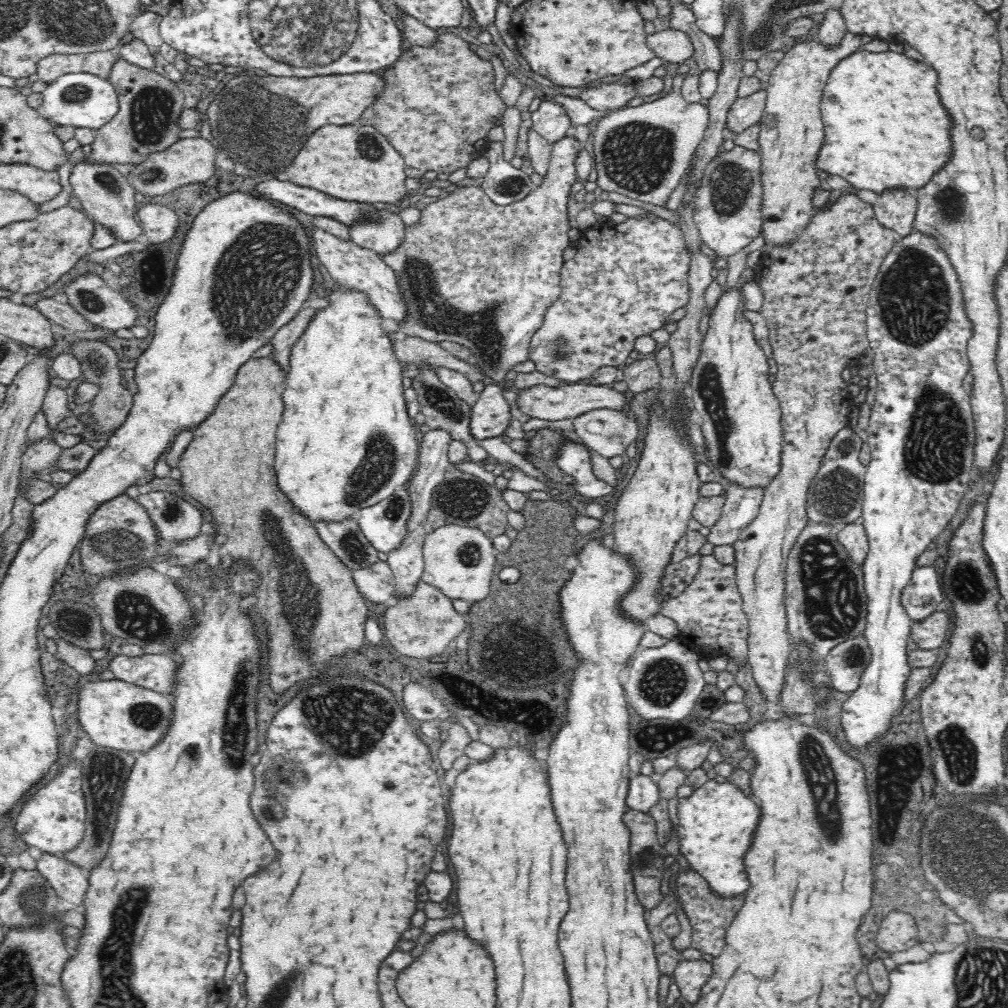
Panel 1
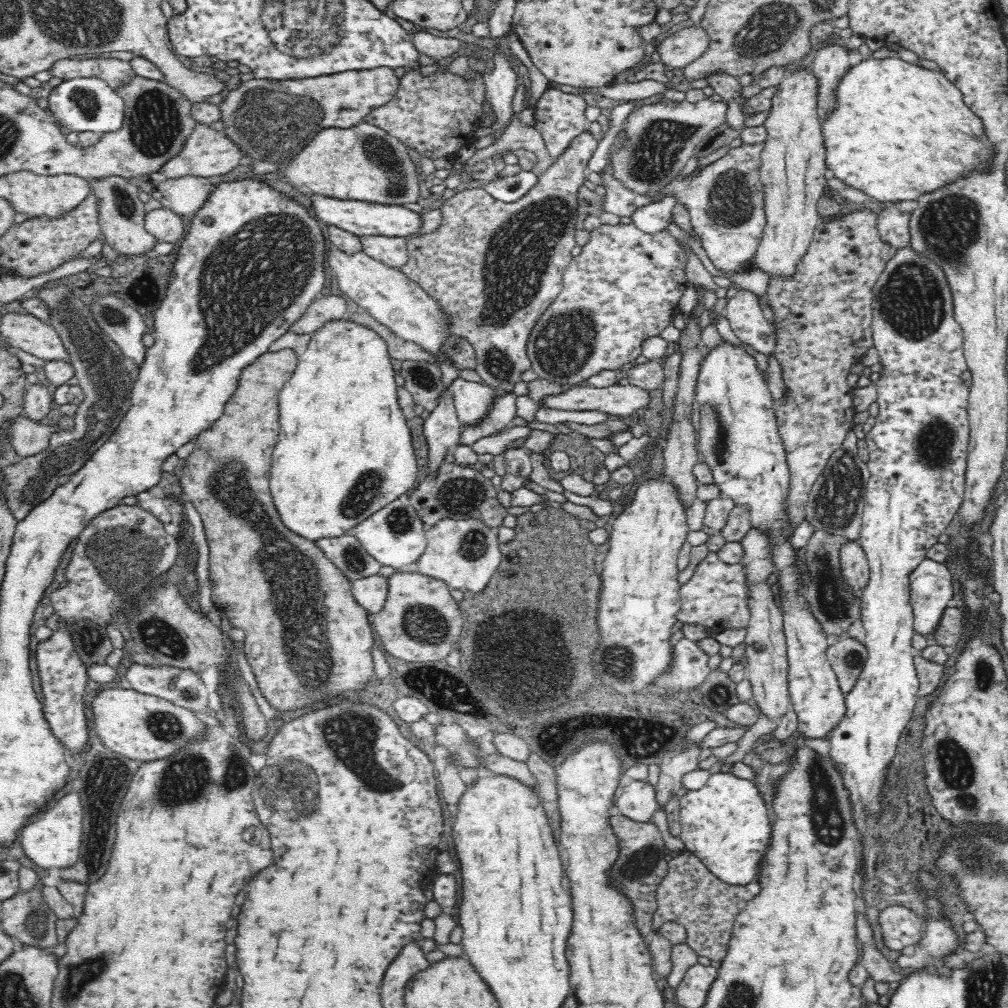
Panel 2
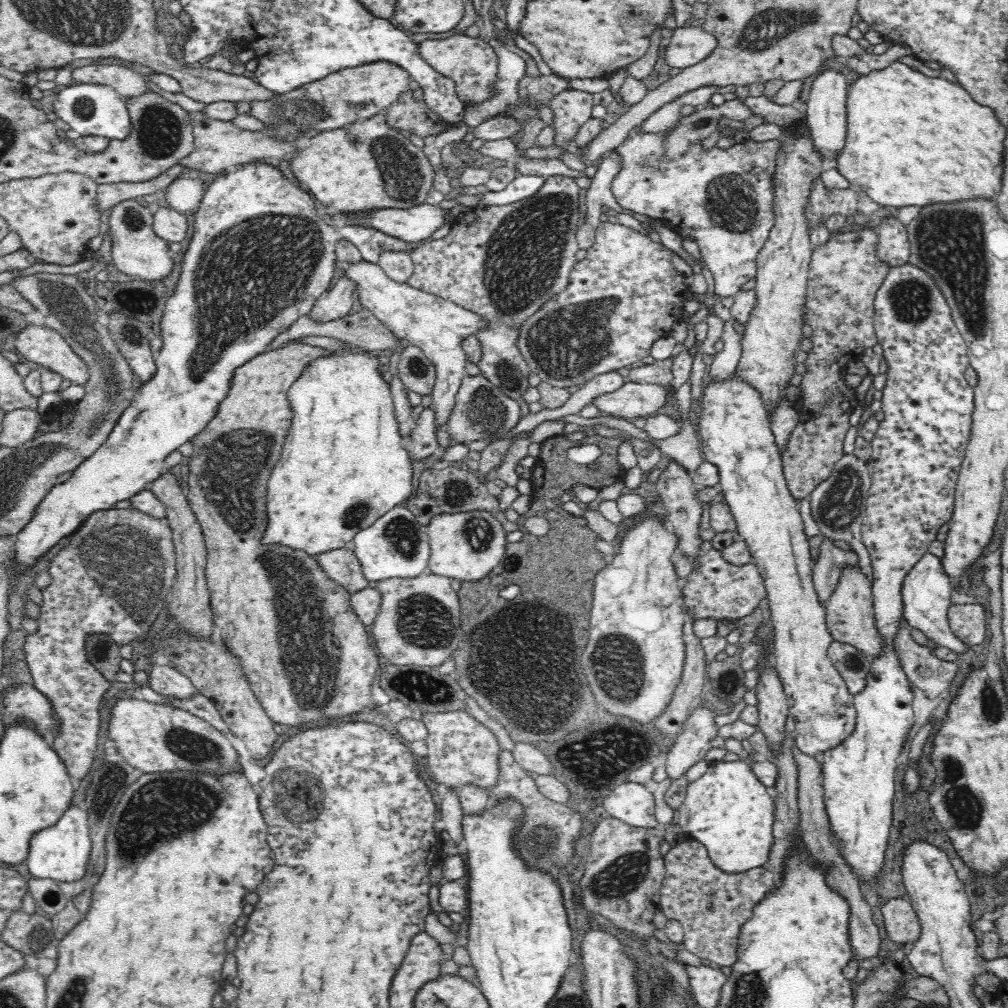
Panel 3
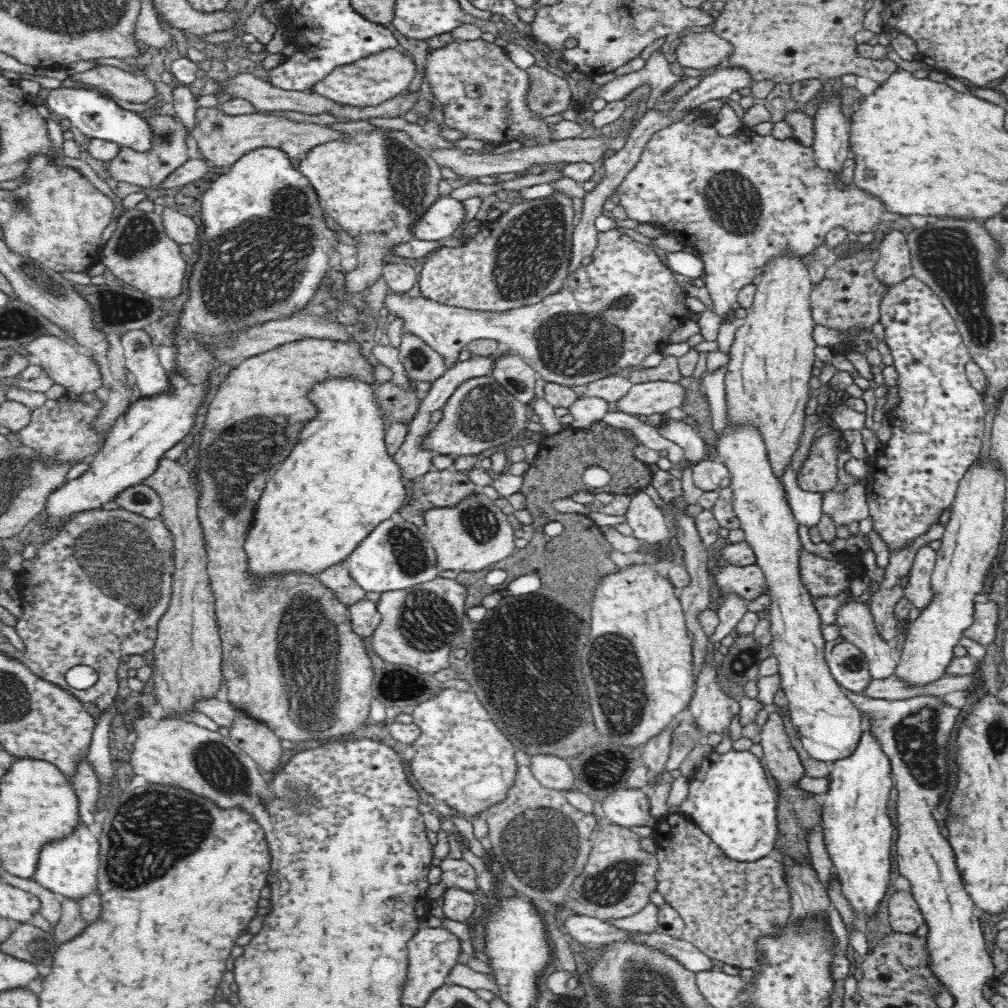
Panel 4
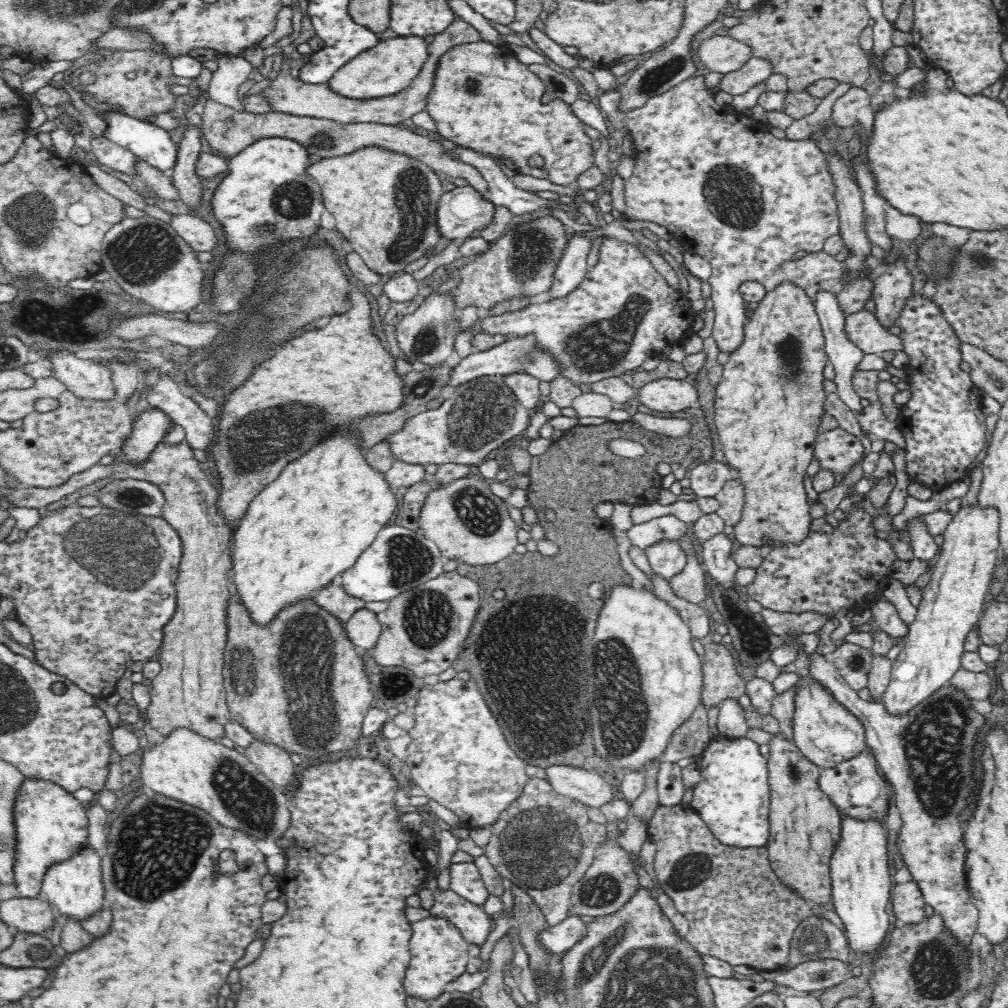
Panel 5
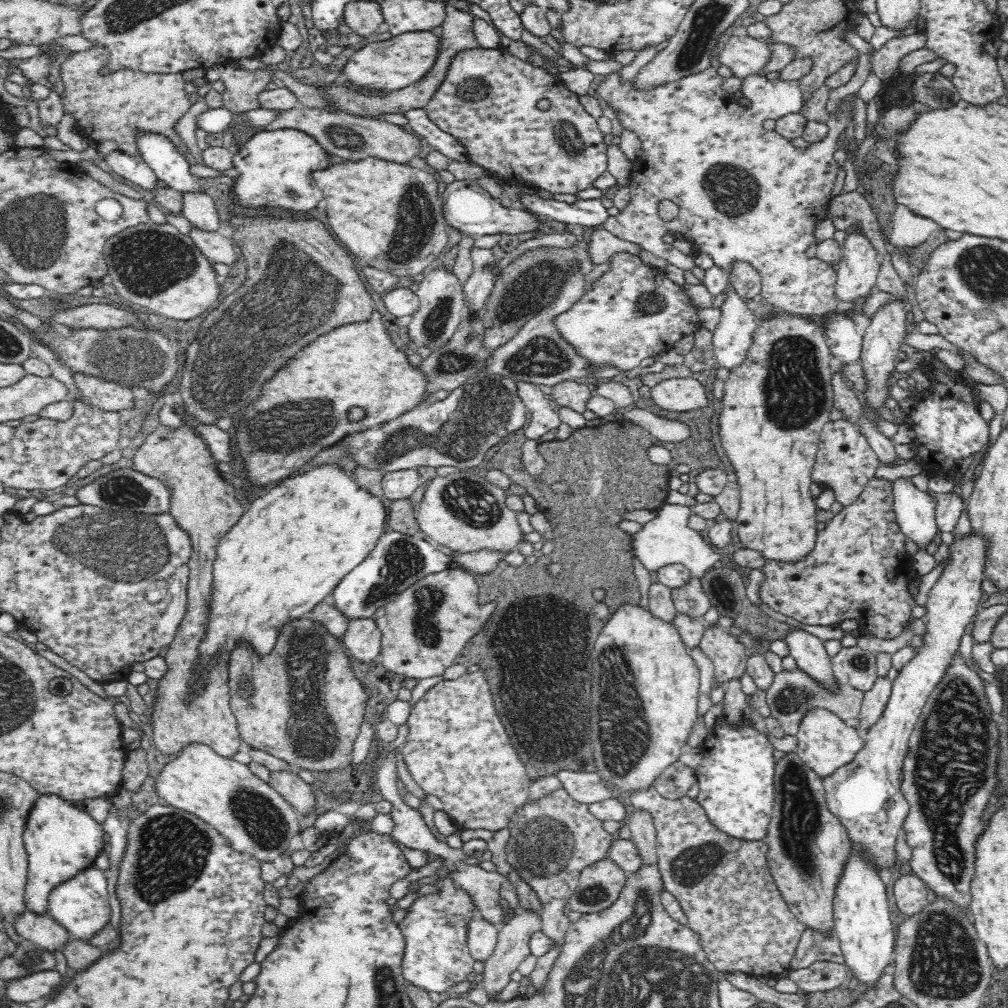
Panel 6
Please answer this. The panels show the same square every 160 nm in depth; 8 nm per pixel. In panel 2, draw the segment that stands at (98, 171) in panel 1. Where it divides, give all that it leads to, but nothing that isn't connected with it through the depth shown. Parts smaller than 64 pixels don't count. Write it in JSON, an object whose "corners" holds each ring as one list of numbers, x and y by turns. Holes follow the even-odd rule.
{"corners":[[104,176,86,179,90,192,96,195,98,205,98,223,101,227,102,239,106,246,116,250,120,255,136,256,152,251,157,239,151,236,144,227,144,203,138,197,139,189,134,182,123,176]]}

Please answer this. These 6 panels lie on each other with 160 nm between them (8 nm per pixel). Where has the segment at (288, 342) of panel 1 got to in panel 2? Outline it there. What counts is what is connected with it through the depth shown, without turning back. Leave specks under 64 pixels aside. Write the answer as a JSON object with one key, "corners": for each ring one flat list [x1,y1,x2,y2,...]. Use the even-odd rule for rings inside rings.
{"corners":[[319,296,288,331,312,335,322,324,334,318,342,318,345,312,346,302,340,296]]}

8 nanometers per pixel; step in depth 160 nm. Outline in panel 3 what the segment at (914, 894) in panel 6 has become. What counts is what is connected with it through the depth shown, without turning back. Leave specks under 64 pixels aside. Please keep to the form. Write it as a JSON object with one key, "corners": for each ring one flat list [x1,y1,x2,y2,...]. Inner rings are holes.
{"corners":[[903,898,890,899,881,908,881,913,890,940,911,946,920,938,921,924,910,901]]}

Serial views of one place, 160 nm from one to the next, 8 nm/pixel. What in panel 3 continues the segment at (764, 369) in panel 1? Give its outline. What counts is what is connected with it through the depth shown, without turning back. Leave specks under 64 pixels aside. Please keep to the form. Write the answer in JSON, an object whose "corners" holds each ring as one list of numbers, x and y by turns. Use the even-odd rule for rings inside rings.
{"corners":[[734,372,728,379,710,379,700,398,697,434,705,460,718,469,718,482,725,501,737,522,737,532,744,540,765,580,765,589,771,612,770,623,773,627,773,656,775,668,782,681,789,704,789,715,796,720,793,734,794,746,799,752,814,757,817,752,835,748,855,728,857,713,853,695,845,680,837,671,828,654,833,636,827,627,825,607,819,601,813,585,813,562,810,558,808,537,804,533,803,519,799,504,791,495,785,474,781,451,777,445,769,410,763,403,763,396,748,381]]}

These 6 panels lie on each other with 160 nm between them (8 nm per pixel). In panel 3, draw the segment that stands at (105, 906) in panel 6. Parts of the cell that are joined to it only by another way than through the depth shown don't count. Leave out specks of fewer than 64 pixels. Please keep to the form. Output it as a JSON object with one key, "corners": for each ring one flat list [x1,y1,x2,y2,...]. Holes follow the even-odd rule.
{"corners":[[76,805,68,806,68,810,56,820,56,824,43,828,32,834,26,864,36,878,52,878,64,882,78,880,84,874,91,850,90,831,87,812]]}

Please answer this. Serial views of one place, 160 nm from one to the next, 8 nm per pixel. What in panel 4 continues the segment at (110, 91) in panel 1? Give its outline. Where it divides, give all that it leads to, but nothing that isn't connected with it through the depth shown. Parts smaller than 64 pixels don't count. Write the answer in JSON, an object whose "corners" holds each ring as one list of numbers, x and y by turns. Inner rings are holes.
{"corners":[[61,88,49,89,45,98,46,106,50,106,56,114,68,118,82,134,93,139,110,141,119,147,128,147,136,150,145,150,150,146,150,129,142,114,123,109,116,101,108,96,103,96,92,89]]}

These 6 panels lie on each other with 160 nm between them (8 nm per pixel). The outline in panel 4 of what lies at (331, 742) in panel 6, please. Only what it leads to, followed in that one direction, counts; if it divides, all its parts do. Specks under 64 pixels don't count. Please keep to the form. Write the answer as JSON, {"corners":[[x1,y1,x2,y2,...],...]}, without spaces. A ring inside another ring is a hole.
{"corners":[[305,338,248,357,234,367,213,391,203,429,195,438,200,466,196,478,202,486,197,492,196,509,206,543,210,589,215,596,215,619,223,650,221,671,228,685,227,697,231,704,246,711,250,717,268,725,278,738,290,740,293,744,308,740,318,745,330,739,342,739,342,736,348,736,369,721,374,698,374,671,367,653,369,643,351,627,349,607,342,604,334,591,324,586,316,576,286,576,282,572,272,572,272,576,264,578,260,584,252,580,248,572,245,542,255,520,256,502,259,502,264,486,290,454,304,422,316,414,314,404,308,402,308,390,329,377,352,377,368,384,374,382,373,366,360,351,355,341,343,343]]}

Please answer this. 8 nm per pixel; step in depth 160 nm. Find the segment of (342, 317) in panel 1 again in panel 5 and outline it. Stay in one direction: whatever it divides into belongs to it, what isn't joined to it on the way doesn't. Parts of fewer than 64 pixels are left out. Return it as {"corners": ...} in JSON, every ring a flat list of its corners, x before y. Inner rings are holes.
{"corners":[[357,419,354,422,350,422,350,424,334,426,324,440,320,440,318,444,314,444,312,448,308,449,308,452,304,452,302,456,292,460,290,464,286,464,282,468,282,472,278,474,278,478,267,484,264,490,254,497,248,507,248,511,244,514,244,518,240,520,237,531,233,534,231,558,234,562,234,586,236,586,236,592,238,592,240,600,242,600,242,604,248,608,250,616,254,616,254,620,258,624,268,624,284,606,294,604,294,602,298,602,302,598,310,598,320,588,324,588,328,582,332,582,337,577,339,578,341,573,354,566,356,558,372,544,373,540,376,540,378,532,388,525,390,520,394,519,400,503,400,495,390,488,385,473,372,468,372,465,366,460,367,450,364,450,363,446,361,446,361,436,357,432,356,425,358,423,359,420]]}

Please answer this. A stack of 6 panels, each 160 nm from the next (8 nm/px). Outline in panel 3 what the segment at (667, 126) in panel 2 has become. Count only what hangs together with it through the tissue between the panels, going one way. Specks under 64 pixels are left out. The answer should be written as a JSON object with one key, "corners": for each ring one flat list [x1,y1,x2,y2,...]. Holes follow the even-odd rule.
{"corners":[[733,99,723,104,714,105,711,102,696,107,691,114,680,116,680,120,670,128,659,134,662,135,662,158,673,161,680,158,690,145,700,142,710,136,724,118,732,120,746,120,752,116,750,108,744,103]]}

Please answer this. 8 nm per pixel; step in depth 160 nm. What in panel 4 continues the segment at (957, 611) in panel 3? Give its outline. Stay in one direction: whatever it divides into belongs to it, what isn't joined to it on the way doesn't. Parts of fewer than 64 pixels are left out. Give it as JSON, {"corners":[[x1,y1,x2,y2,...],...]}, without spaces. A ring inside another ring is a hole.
{"corners":[[994,601,974,603,974,622,966,628,963,636,977,644,988,645,996,636,998,622,998,606]]}

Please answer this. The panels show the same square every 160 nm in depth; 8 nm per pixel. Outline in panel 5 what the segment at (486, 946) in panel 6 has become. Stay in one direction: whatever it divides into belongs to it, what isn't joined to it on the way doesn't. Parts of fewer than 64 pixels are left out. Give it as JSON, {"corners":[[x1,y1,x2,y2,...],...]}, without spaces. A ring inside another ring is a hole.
{"corners":[[434,880,428,882,427,887,434,892,434,904,429,909,430,917,448,919,468,943,481,945,486,936,493,930,493,917,466,898,462,898,452,889,439,892]]}

